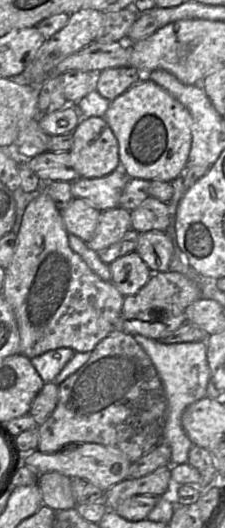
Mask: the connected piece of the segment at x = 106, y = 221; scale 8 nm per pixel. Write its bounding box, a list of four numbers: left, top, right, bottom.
[85,207,132,252]

